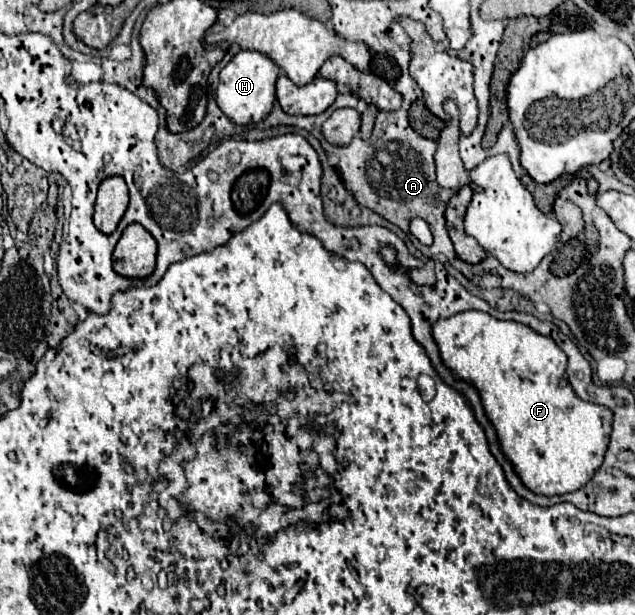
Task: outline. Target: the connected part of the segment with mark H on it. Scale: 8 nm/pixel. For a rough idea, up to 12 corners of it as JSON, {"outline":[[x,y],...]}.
{"outline":[[241,50],[221,70],[217,104],[235,124],[265,120],[277,64]]}

